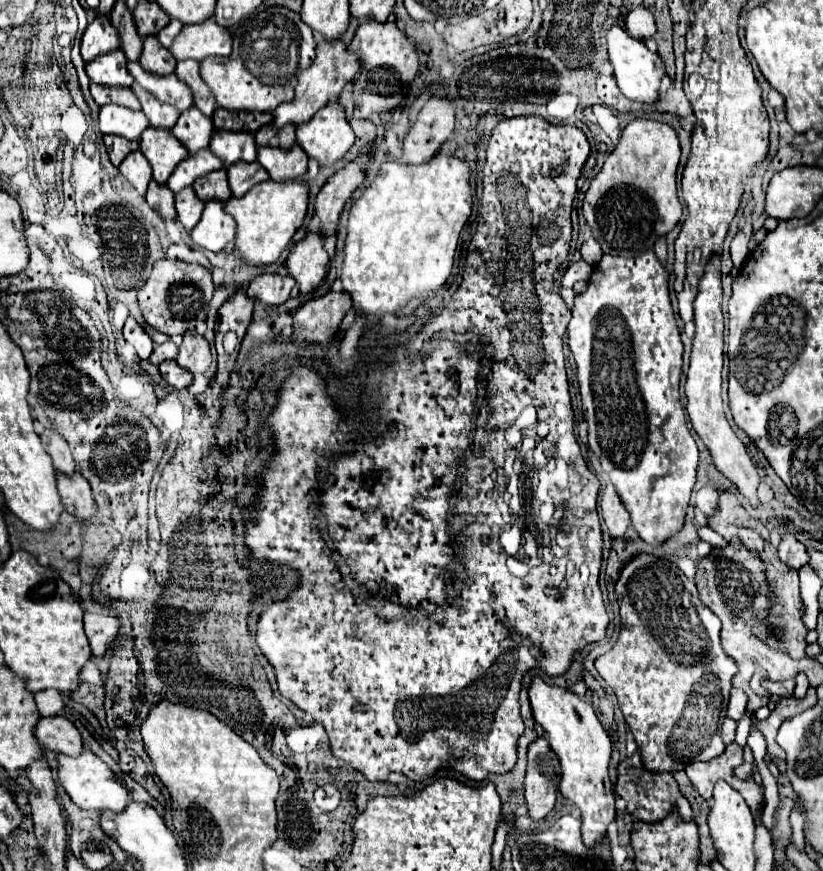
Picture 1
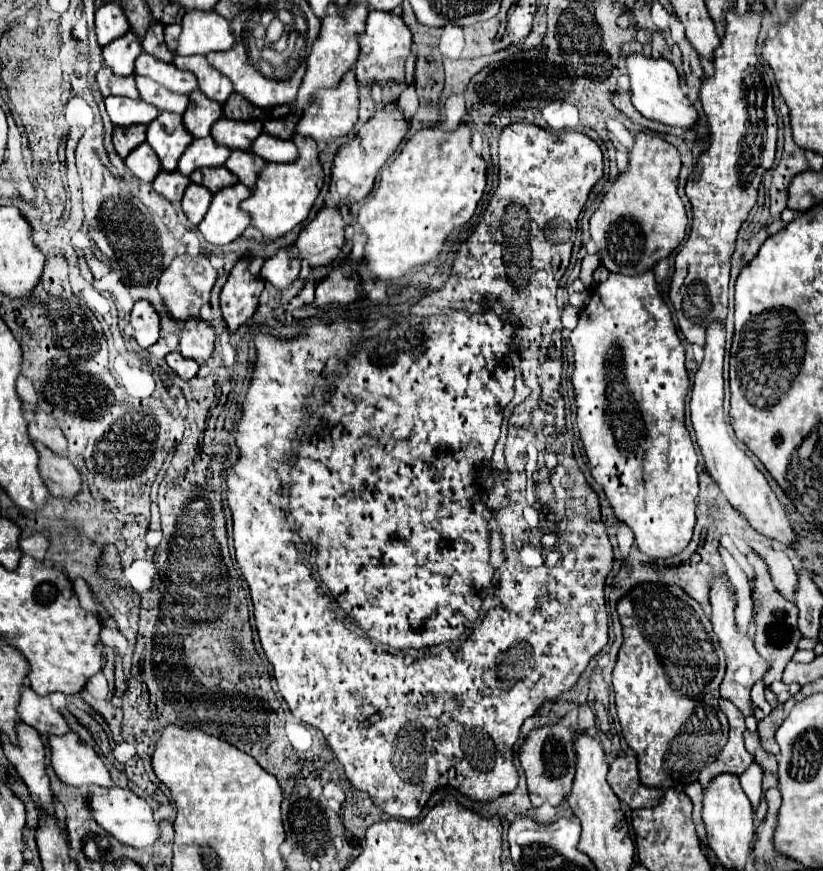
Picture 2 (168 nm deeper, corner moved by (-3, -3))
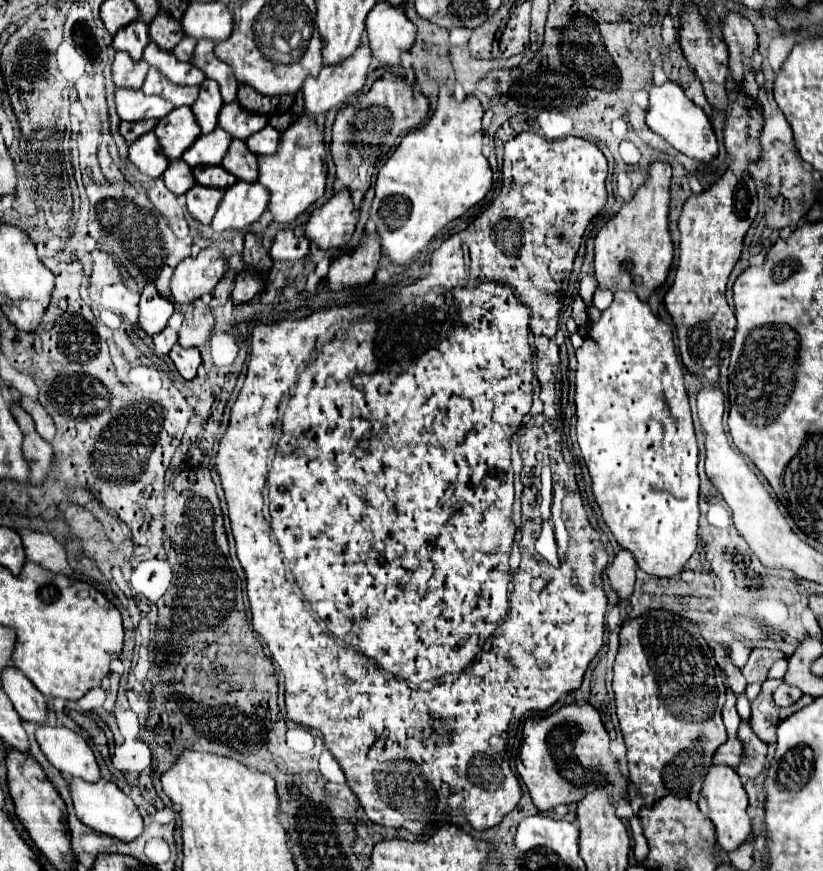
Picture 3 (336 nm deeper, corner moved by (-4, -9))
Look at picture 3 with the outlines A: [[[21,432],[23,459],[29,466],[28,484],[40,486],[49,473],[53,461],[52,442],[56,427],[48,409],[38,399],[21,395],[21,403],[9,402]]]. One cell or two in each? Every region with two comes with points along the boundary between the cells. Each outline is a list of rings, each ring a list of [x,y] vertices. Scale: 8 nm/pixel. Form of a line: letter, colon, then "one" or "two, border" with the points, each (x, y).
A: two, border (20, 404), (22, 409), (32, 419), (36, 431), (49, 443)

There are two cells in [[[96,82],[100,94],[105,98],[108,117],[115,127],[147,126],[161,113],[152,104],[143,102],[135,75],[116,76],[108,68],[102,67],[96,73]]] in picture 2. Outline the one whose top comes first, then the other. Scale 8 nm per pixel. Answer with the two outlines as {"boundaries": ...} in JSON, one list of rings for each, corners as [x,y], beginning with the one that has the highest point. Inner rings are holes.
{"boundaries":[[[[102,67],[96,73],[96,82],[98,82],[100,94],[105,99],[108,96],[120,96],[132,100],[141,99],[140,93],[137,90],[135,75],[116,76],[108,68]]],[[[108,96],[104,99],[104,103],[108,117],[115,127],[147,126],[161,113],[159,109],[152,104],[144,103],[142,99],[132,100],[120,96]]]]}

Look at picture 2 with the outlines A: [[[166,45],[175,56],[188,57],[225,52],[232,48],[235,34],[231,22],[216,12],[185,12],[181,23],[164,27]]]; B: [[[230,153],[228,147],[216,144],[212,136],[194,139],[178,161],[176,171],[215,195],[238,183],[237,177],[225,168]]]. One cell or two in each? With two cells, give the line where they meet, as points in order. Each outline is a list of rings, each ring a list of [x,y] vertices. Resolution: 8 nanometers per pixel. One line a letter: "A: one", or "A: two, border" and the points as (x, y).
A: two, border (181, 23), (180, 32), (176, 38), (173, 50)
B: two, border (224, 166), (199, 167), (189, 178)

